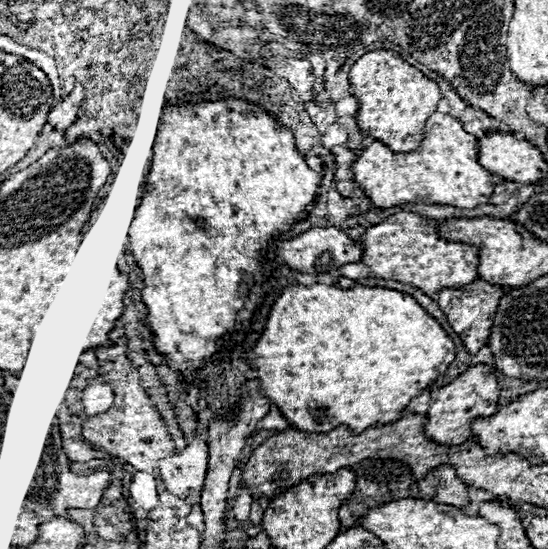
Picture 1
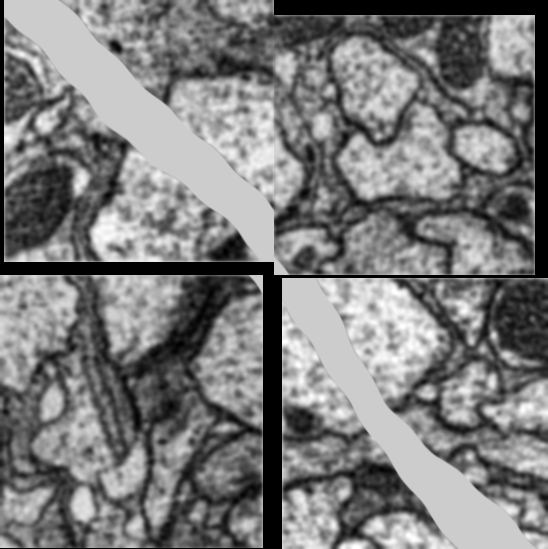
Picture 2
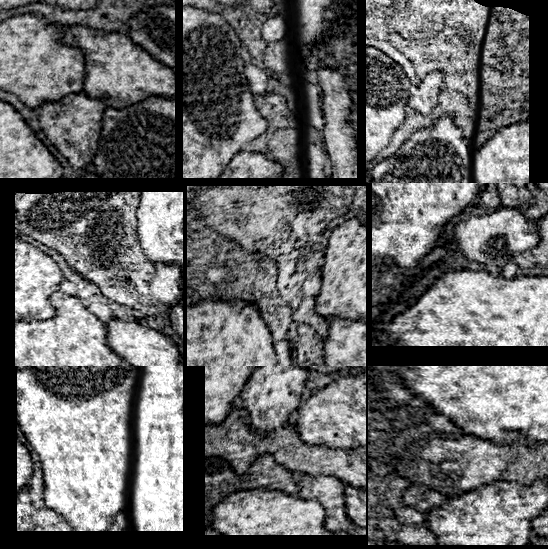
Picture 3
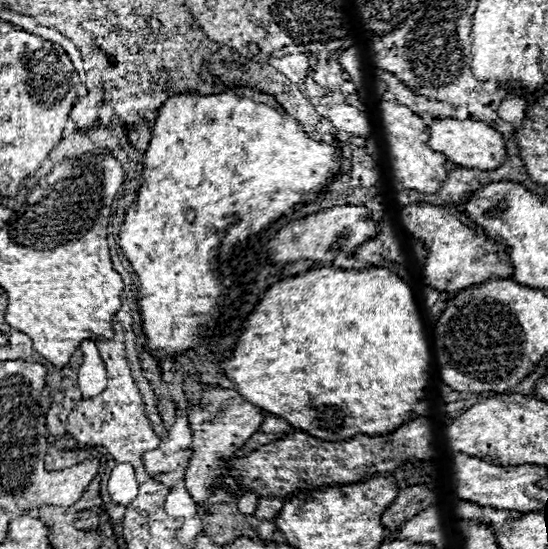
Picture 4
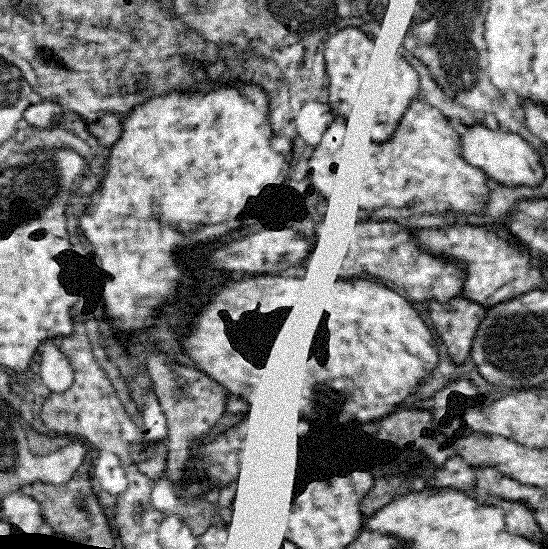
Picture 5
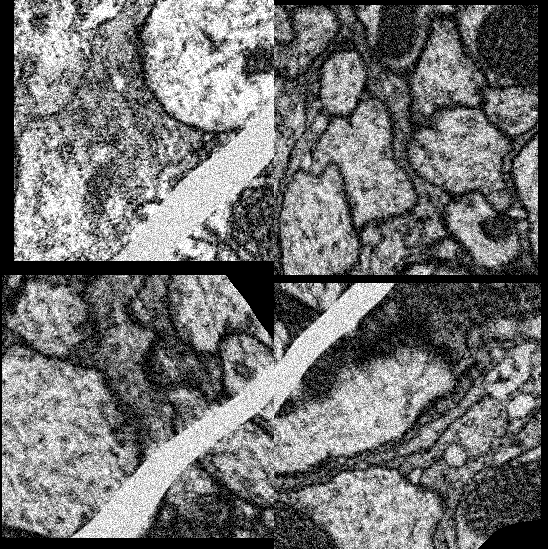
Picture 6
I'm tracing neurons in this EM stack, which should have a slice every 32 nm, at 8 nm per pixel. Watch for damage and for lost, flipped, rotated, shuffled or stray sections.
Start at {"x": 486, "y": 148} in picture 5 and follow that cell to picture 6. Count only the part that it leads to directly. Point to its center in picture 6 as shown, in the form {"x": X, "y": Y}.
{"x": 343, "y": 77}

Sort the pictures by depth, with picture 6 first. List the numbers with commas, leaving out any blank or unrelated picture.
6, 3, 1, 2, 4, 5

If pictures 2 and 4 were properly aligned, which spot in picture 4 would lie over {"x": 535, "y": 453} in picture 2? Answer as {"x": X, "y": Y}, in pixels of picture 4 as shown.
{"x": 483, "y": 480}

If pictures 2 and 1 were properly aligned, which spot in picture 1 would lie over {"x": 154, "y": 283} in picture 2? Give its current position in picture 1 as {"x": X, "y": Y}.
{"x": 210, "y": 268}

